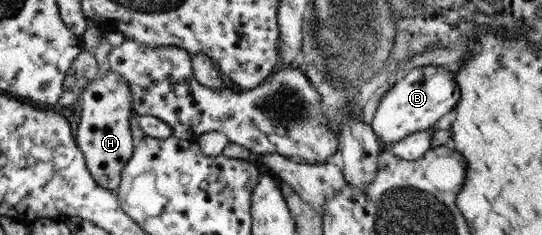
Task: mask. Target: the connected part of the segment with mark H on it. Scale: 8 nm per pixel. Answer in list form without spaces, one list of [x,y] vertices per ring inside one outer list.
[[[109,71],[100,74],[97,79],[91,80],[79,93],[81,101],[81,118],[77,125],[76,143],[84,153],[88,169],[96,181],[105,189],[116,191],[123,179],[124,168],[127,167],[135,151],[135,139],[131,132],[131,115],[133,115],[132,86],[118,73]]]

